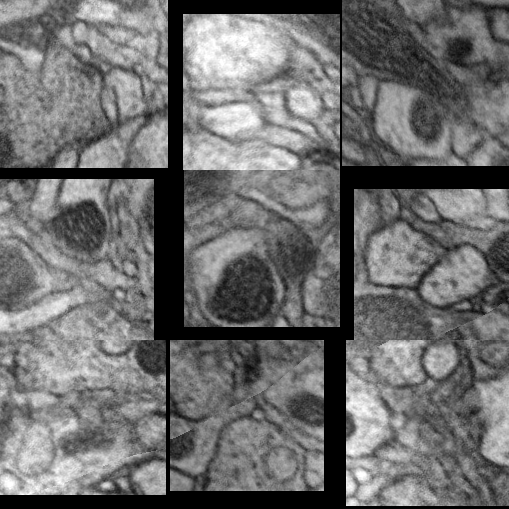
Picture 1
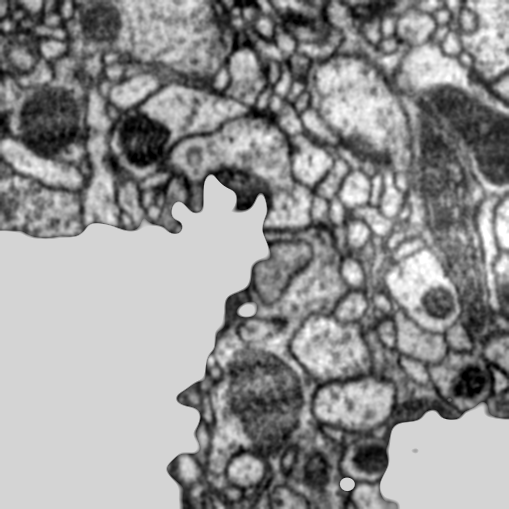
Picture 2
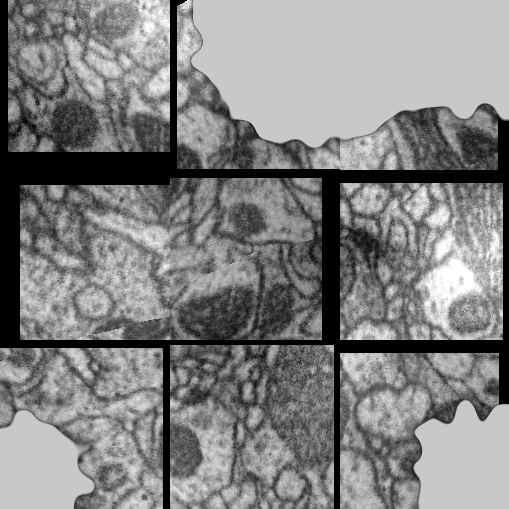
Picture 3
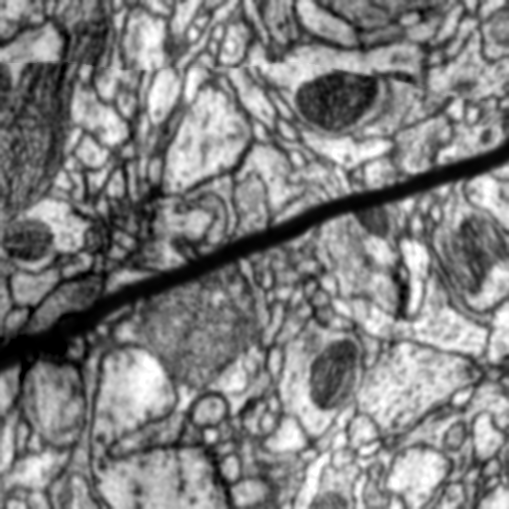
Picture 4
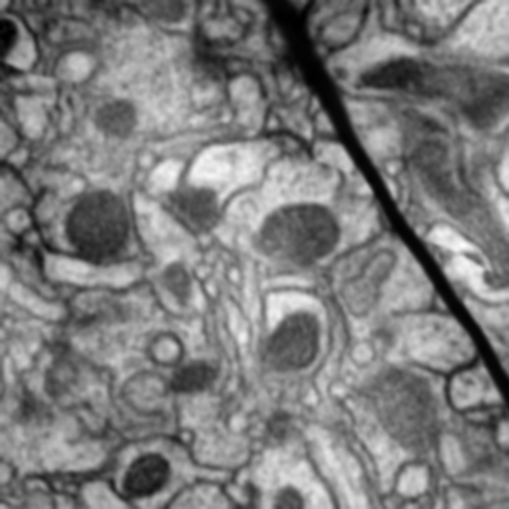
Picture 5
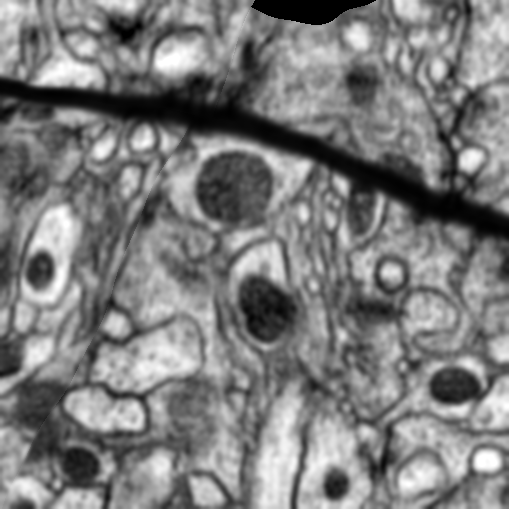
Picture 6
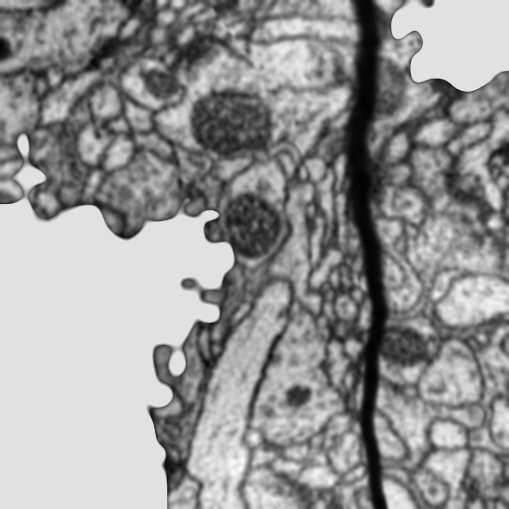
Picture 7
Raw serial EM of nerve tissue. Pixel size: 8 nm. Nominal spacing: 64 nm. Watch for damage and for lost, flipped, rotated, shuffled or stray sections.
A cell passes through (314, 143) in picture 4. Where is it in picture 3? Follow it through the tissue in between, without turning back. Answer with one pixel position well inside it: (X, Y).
(164, 239)

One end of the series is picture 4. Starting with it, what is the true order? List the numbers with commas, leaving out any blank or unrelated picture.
4, 3, 1, 2, 5, 6, 7

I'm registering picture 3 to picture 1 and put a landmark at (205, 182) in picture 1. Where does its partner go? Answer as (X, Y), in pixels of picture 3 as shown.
(246, 227)

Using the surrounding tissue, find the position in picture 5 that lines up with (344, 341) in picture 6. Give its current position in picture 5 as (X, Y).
(232, 392)

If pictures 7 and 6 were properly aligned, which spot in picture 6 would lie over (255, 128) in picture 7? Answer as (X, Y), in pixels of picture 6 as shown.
(256, 197)

